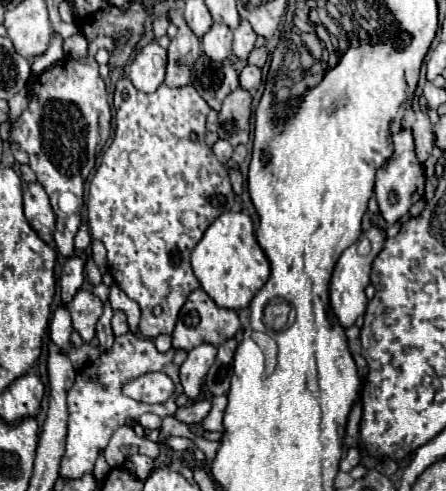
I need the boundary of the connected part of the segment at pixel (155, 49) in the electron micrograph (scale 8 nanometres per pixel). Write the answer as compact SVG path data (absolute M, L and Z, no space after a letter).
M158 43L146 45L130 65L130 81L138 91L154 93L162 81L166 71L166 49Z

